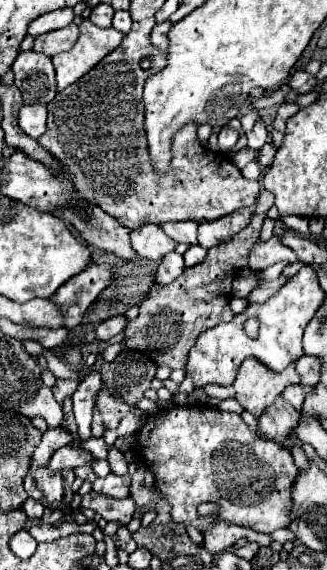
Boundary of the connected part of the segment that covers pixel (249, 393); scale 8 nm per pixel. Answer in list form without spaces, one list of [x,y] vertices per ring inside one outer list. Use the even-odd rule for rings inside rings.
[[[245,359],[247,365],[241,363],[237,379],[233,383],[237,395],[235,399],[255,417],[259,417],[273,401],[283,393],[285,387],[299,383],[299,375],[295,371],[295,363],[291,363],[281,373],[269,371],[259,359]]]

